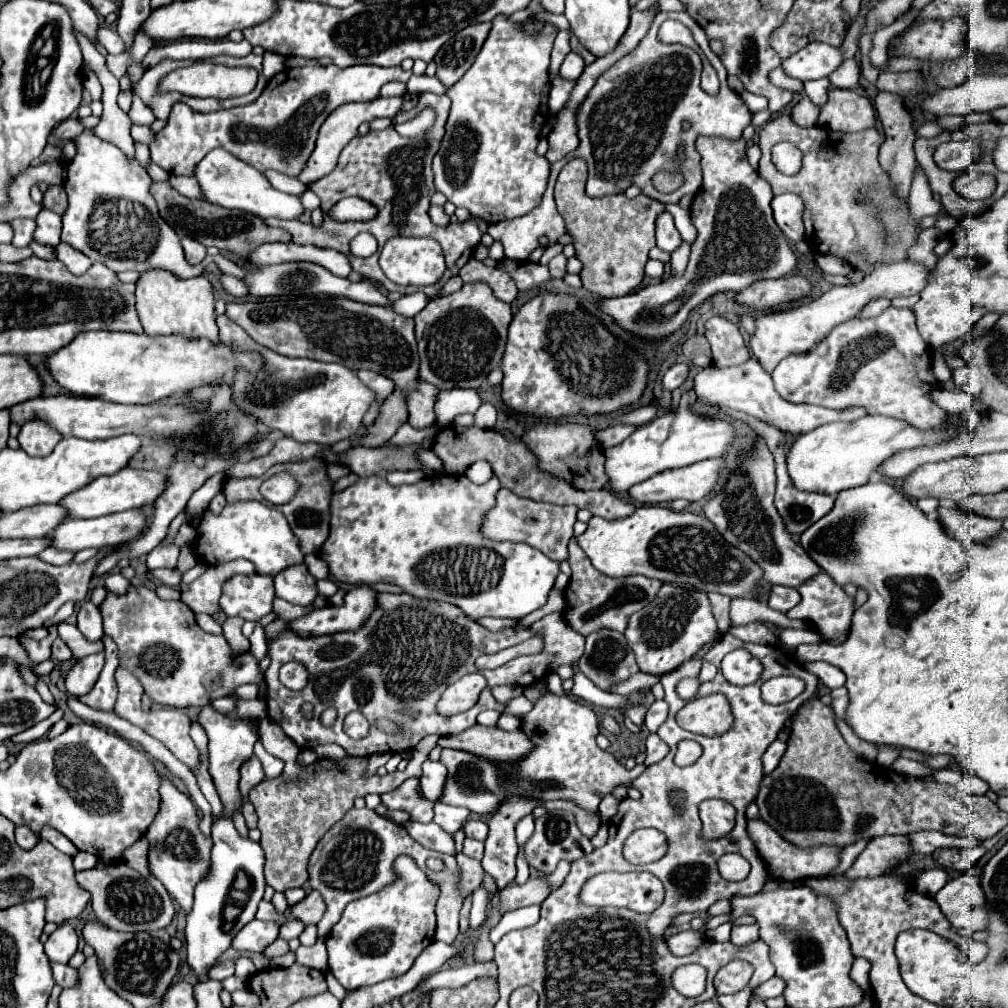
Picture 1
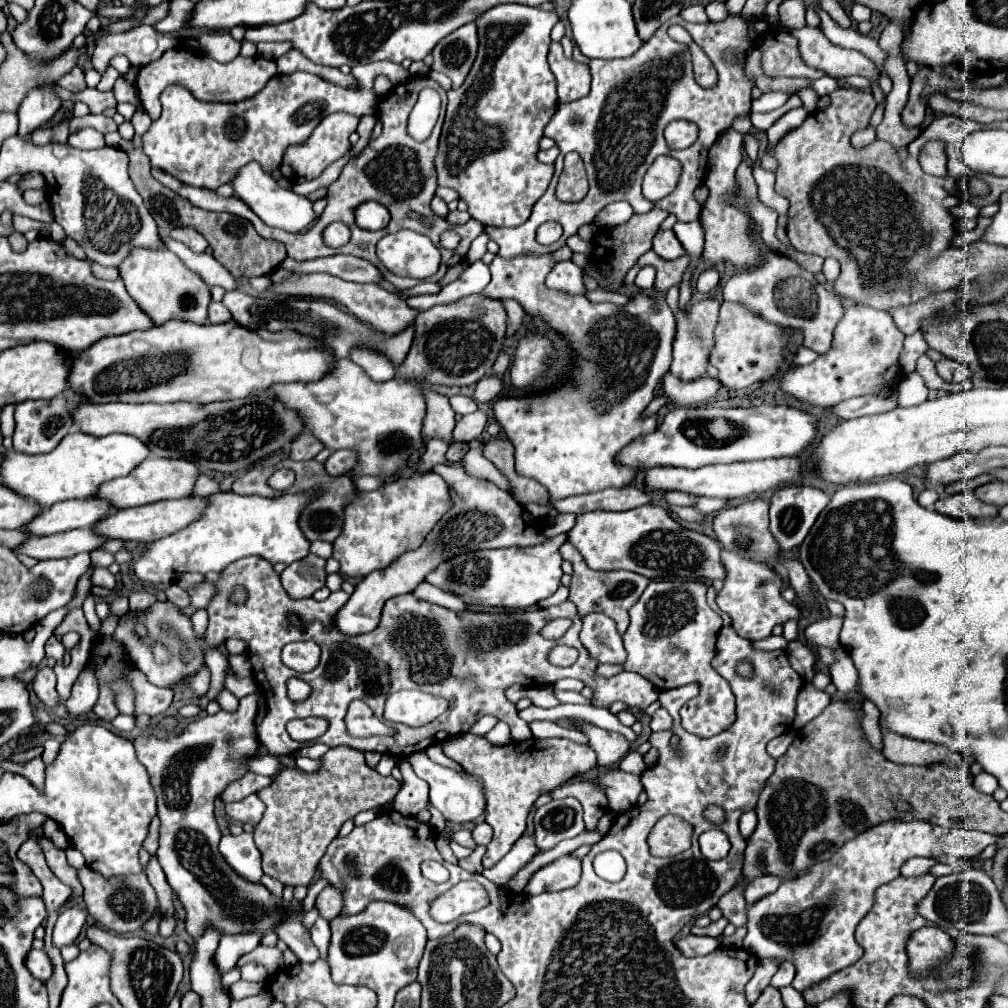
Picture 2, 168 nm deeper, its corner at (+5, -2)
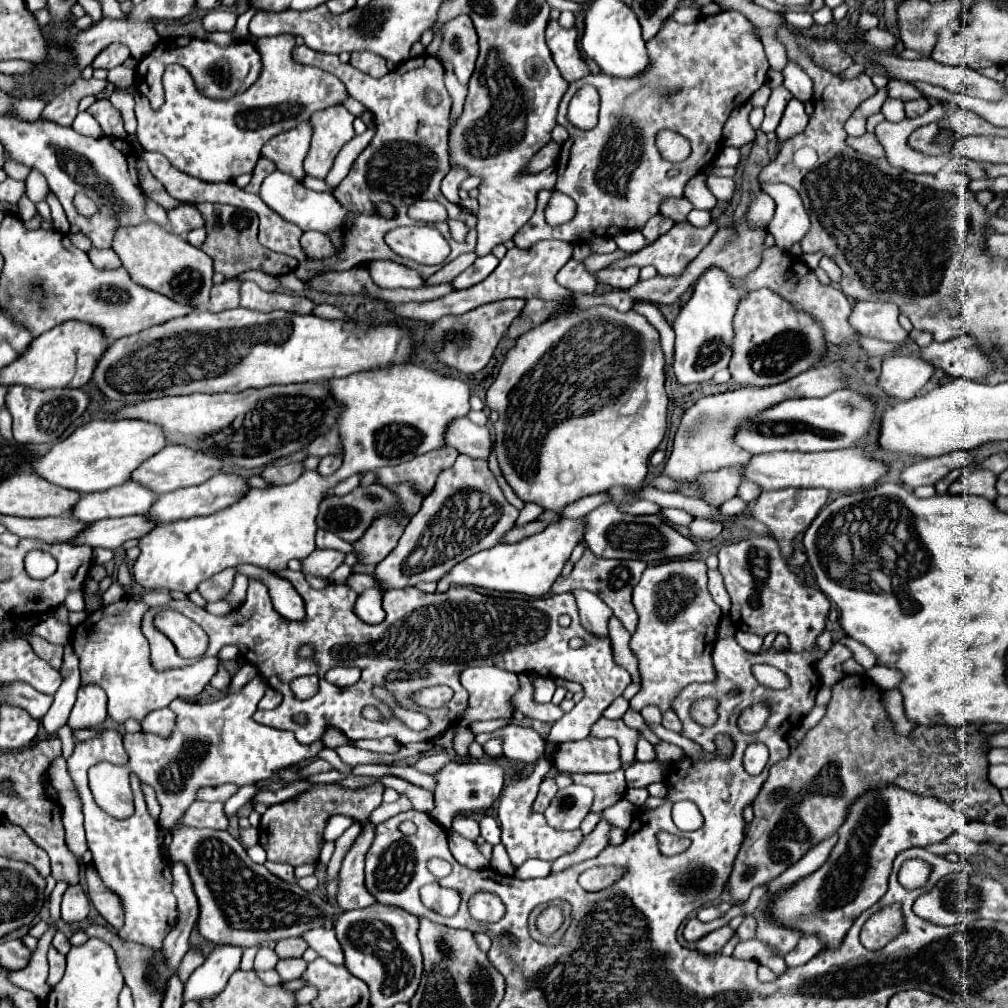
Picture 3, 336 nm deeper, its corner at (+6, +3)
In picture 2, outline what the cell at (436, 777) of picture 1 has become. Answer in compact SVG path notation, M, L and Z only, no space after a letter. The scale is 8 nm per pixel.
M418 751L416 755L410 755L408 761L410 761L414 773L418 777L422 777L424 781L428 781L430 801L444 815L446 821L464 825L486 813L486 797L484 797L484 785L482 785L480 777L476 777L474 773L468 773L468 771L456 771L456 769L442 767L442 765L430 761L426 751Z

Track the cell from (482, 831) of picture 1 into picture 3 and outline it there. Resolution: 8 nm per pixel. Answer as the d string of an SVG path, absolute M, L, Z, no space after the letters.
M483 816L483 818L479 820L479 826L481 826L481 836L483 836L489 844L499 844L499 840L501 840L501 828L499 828L499 824L495 822L495 818Z

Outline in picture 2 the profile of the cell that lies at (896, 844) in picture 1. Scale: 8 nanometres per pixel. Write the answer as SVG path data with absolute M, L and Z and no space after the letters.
M886 821L866 829L864 833L856 835L854 839L846 841L830 859L824 863L816 863L808 867L806 873L798 875L796 879L782 881L776 893L766 895L752 907L748 907L748 933L744 937L744 949L752 951L758 959L780 959L780 961L794 961L796 963L796 979L794 989L804 991L828 975L856 963L864 949L854 941L854 931L864 915L874 905L874 893L880 885L896 879L900 875L900 867L910 857L940 857L942 851L942 837L948 829L924 821Z

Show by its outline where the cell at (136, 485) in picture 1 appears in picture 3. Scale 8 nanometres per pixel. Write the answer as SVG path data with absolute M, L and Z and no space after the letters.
M165 446L159 454L155 454L155 458L149 458L147 462L143 462L143 466L139 466L135 474L131 474L131 480L143 482L143 486L151 486L155 494L163 494L177 488L203 484L205 480L215 476L219 470L221 470L221 460L217 460L215 456L207 456L185 446Z

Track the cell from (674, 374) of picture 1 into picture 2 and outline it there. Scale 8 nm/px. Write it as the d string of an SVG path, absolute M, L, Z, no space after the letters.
M714 297L702 299L694 305L690 305L686 311L676 309L676 337L674 337L674 359L670 365L670 371L680 377L682 381L696 381L706 375L710 355L714 349L714 327L718 321L718 309L720 303Z

